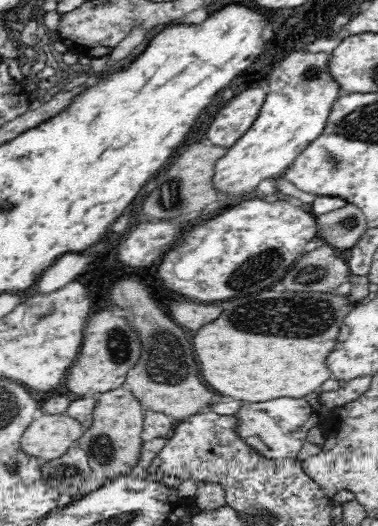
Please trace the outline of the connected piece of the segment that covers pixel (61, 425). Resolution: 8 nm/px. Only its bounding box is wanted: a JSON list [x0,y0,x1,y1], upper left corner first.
[20,412,86,462]

